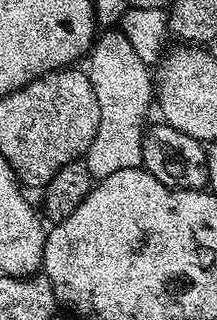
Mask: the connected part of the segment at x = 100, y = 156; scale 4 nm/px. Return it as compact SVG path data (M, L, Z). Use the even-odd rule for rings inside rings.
M119 28L102 31L94 41L88 58L89 66L86 65L85 71L91 80L95 100L99 101L100 122L99 132L95 134L83 160L93 178L101 181L112 172L141 166L143 118L149 104L152 105L155 88L150 67L139 58L129 38Z

